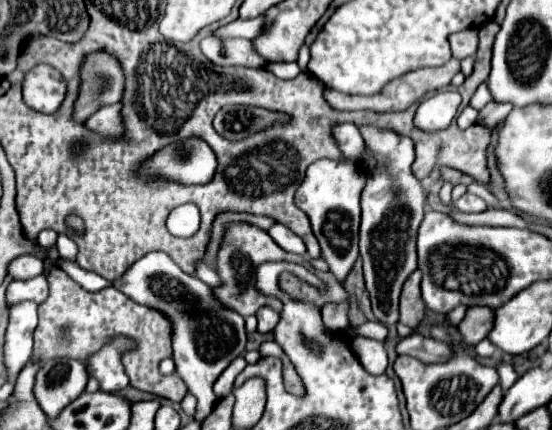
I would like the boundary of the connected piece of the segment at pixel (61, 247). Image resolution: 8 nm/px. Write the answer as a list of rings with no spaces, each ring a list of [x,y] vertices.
[[[58,234],[58,242],[56,242],[56,246],[58,246],[58,252],[60,252],[60,258],[64,258],[64,260],[76,260],[76,242],[68,236],[68,234]]]

